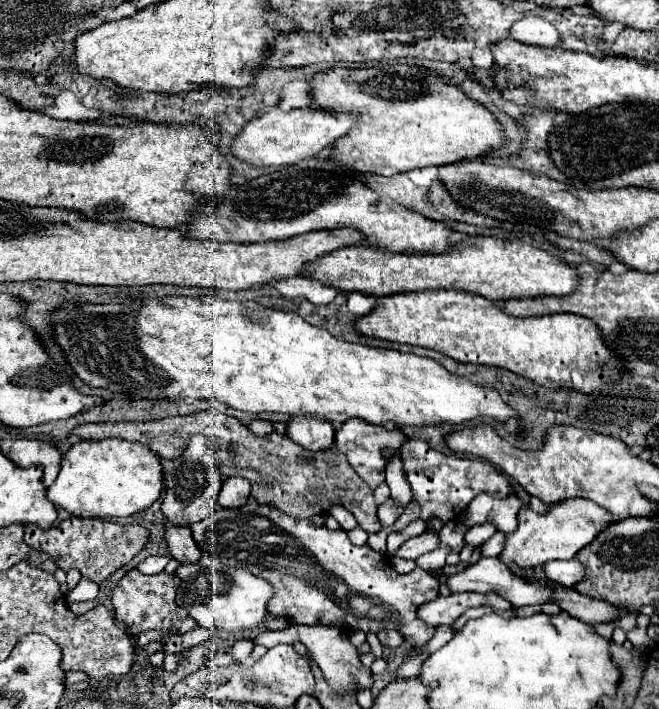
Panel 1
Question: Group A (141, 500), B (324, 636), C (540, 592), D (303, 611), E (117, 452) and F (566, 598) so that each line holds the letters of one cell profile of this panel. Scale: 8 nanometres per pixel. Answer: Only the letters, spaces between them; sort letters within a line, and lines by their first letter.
A E
B
C
D
F

